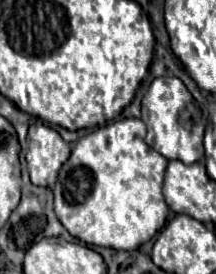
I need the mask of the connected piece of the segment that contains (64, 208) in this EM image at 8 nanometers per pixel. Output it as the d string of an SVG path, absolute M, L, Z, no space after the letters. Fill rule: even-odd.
M129 117L99 127L93 133L81 137L73 145L69 161L59 171L59 179L53 187L53 195L55 195L57 219L79 241L97 247L133 251L139 245L147 243L165 225L169 209L163 199L161 185L167 169L167 159L157 151L153 151L143 137L145 137L145 123L137 117Z

